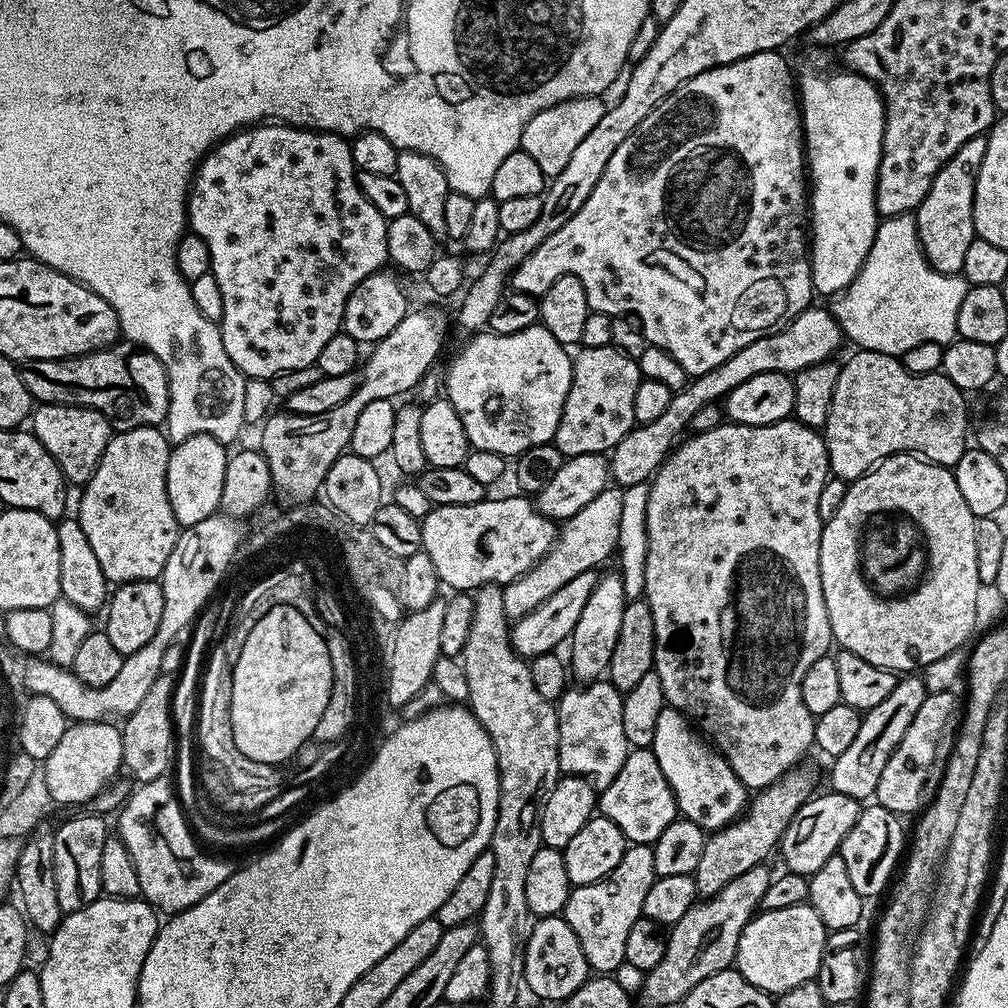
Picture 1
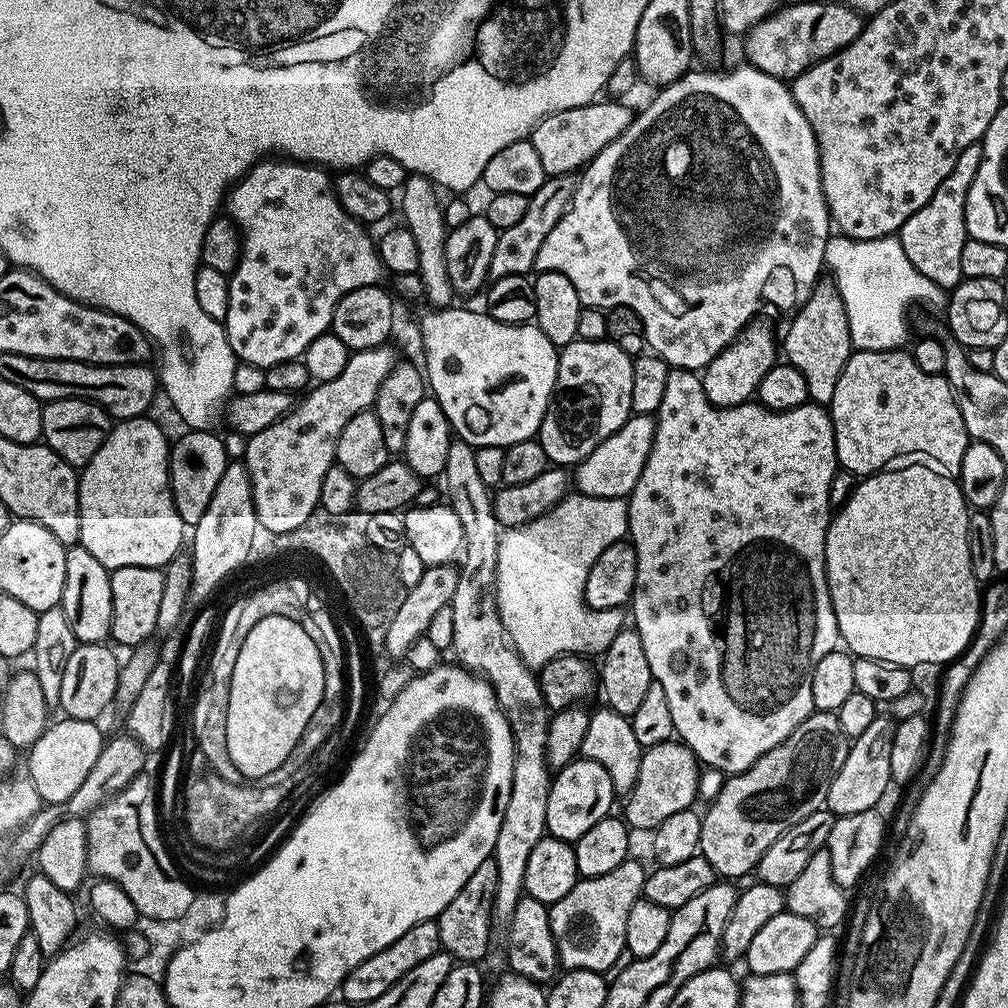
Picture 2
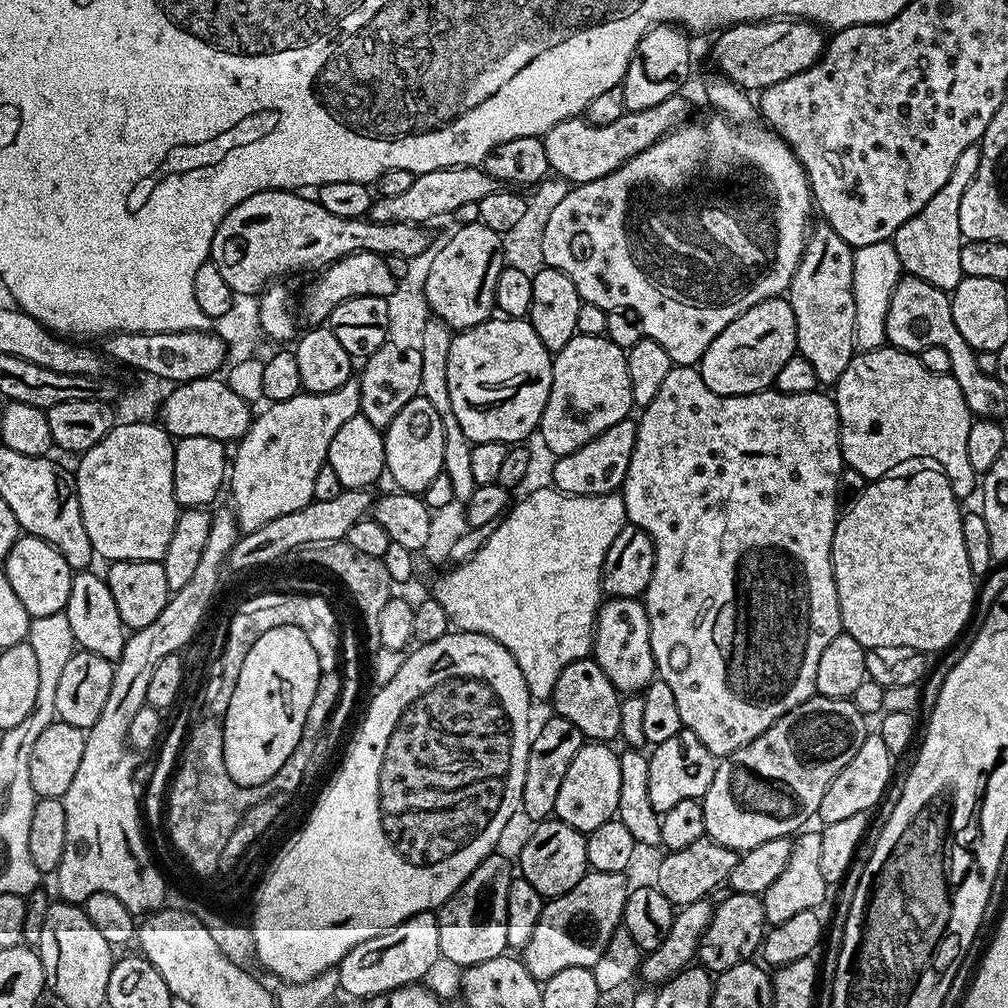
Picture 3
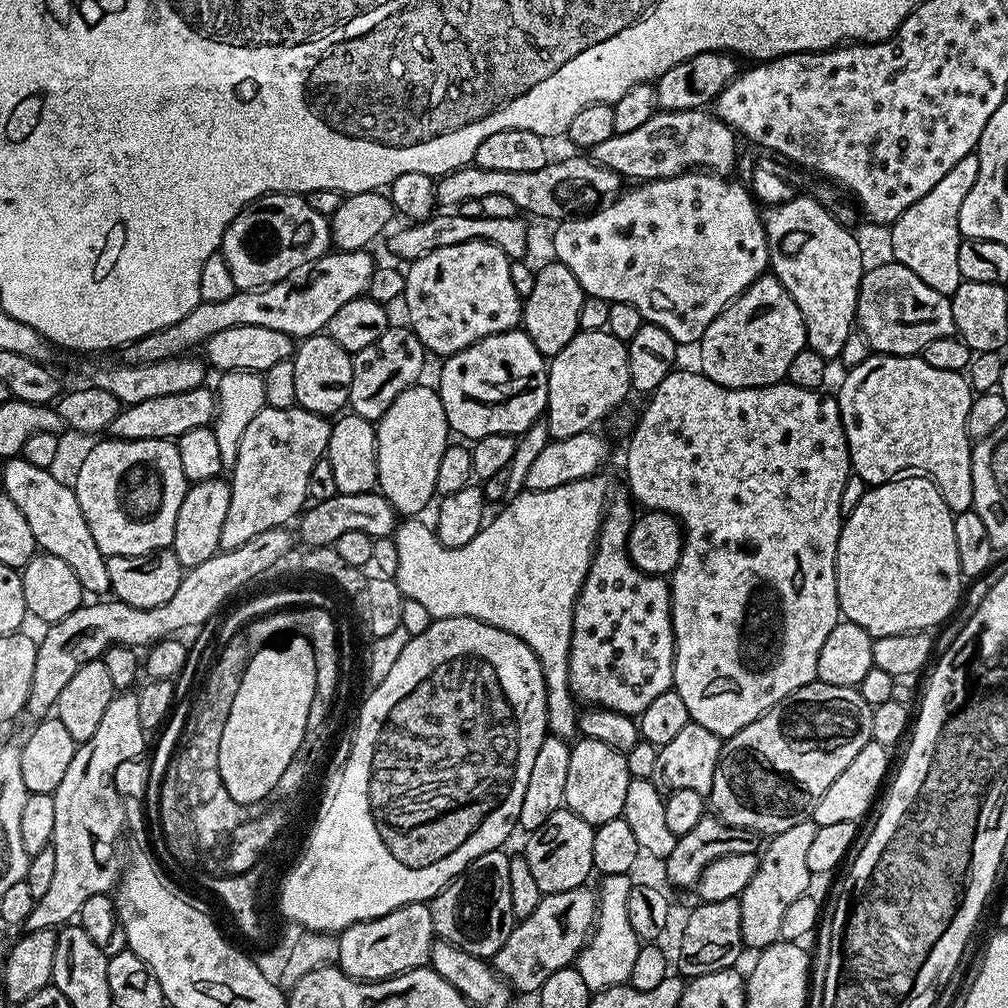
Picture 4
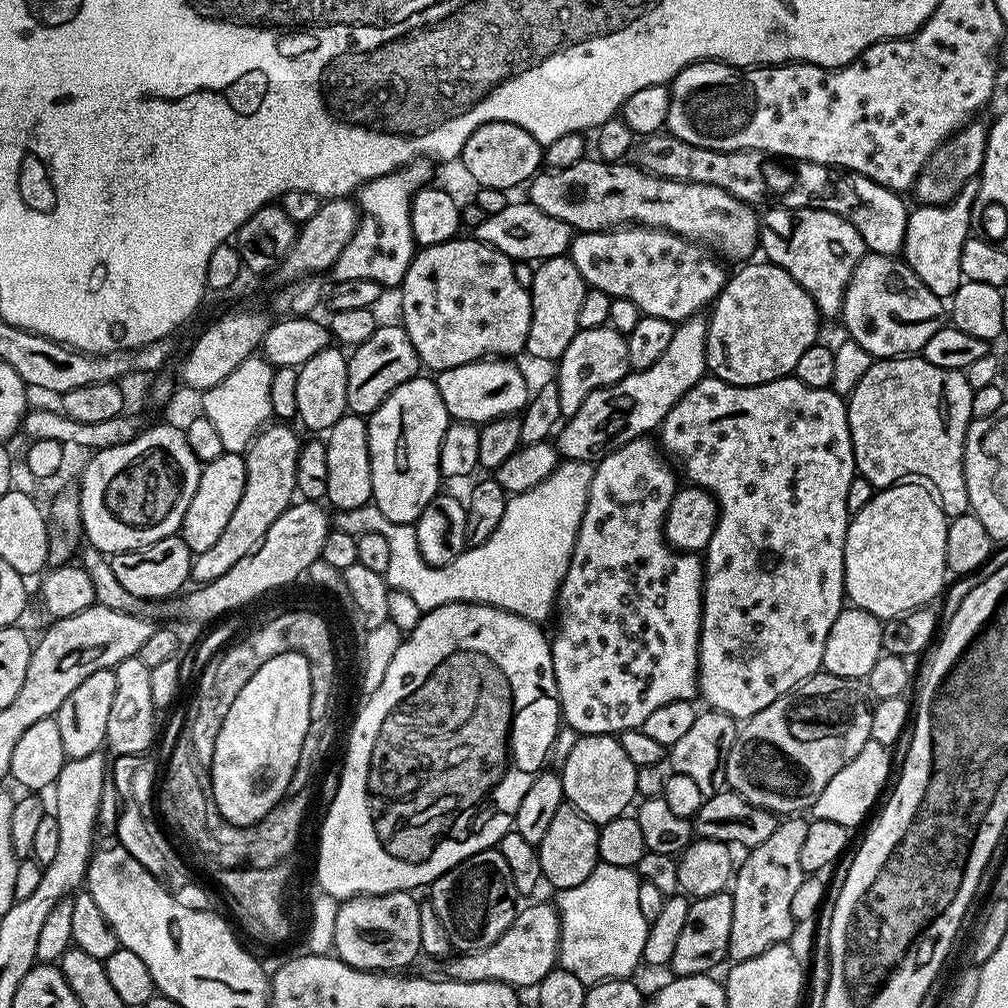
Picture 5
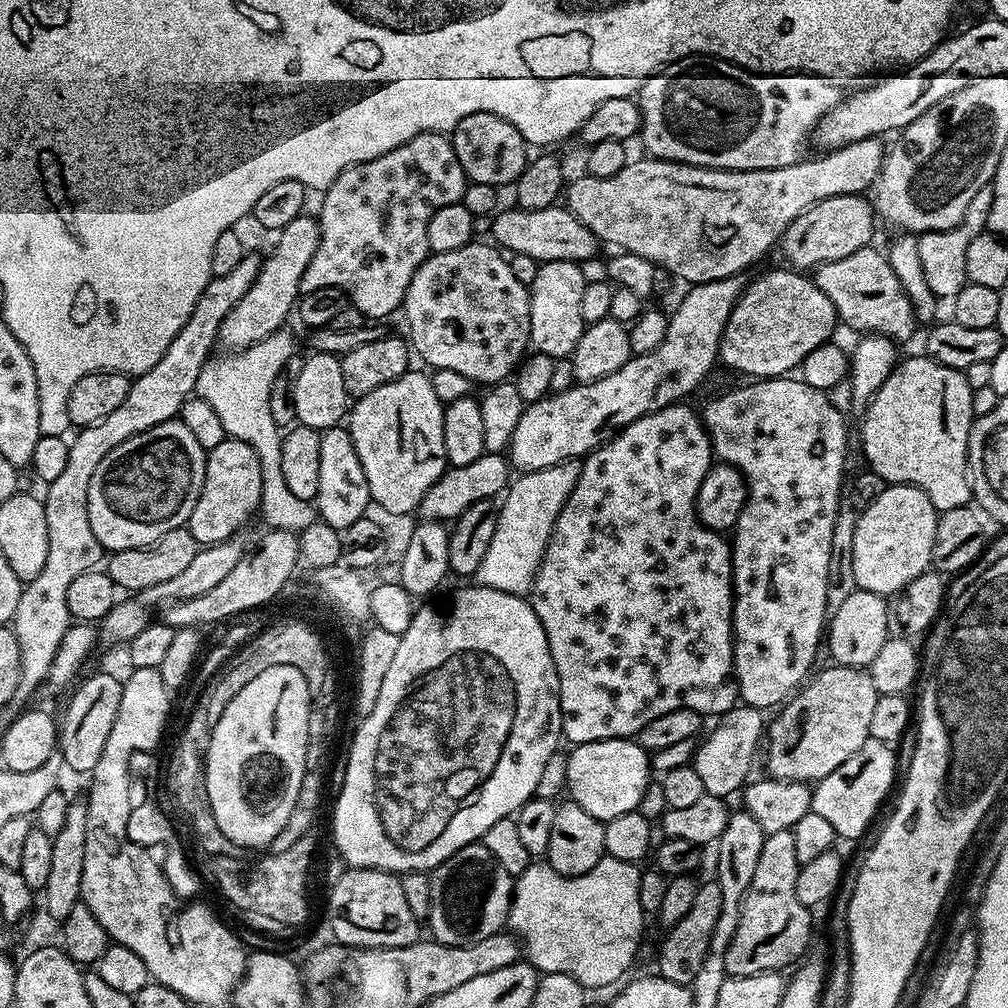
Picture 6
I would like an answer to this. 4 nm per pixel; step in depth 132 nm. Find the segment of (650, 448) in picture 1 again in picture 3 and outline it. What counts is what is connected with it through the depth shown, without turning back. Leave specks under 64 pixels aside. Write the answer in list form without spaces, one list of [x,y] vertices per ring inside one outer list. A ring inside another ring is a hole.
[[[629,418],[610,426],[610,430],[586,442],[586,446],[565,456],[555,457],[556,465],[552,468],[551,487],[571,496],[601,496],[611,492],[620,492],[624,486],[626,470],[630,470],[630,454],[634,454],[635,441],[635,419]]]

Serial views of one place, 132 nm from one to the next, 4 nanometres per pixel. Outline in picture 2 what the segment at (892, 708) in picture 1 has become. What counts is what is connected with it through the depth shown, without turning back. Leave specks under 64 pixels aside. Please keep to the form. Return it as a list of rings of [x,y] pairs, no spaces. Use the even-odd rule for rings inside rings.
[[[878,714],[874,722],[870,722],[869,728],[851,741],[846,762],[842,762],[838,774],[834,774],[834,782],[830,782],[826,808],[833,817],[862,814],[862,810],[870,810],[879,805],[878,802],[883,798],[888,784],[893,783],[890,774],[890,746],[894,742],[895,729],[894,720],[884,714]]]

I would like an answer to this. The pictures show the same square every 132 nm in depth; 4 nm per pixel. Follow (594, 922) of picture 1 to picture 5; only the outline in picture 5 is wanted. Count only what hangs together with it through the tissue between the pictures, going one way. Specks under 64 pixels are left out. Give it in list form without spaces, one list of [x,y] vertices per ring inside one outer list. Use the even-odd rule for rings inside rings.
[[[551,903],[532,904],[529,908],[521,907],[516,913],[516,920],[486,950],[466,952],[457,955],[451,961],[451,979],[462,982],[502,982],[517,990],[535,989],[537,984],[550,974],[558,964],[560,951],[560,914]]]

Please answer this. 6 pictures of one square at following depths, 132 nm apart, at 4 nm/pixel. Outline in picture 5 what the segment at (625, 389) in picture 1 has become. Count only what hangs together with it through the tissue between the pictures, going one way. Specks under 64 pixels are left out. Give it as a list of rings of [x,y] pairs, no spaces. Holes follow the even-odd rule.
[[[613,298],[610,302],[610,318],[603,328],[581,328],[576,337],[566,346],[555,365],[554,383],[558,386],[558,403],[562,405],[561,417],[575,414],[578,406],[594,394],[594,390],[610,386],[627,376],[630,369],[626,358],[626,338],[634,326],[638,326],[641,311],[626,298]]]

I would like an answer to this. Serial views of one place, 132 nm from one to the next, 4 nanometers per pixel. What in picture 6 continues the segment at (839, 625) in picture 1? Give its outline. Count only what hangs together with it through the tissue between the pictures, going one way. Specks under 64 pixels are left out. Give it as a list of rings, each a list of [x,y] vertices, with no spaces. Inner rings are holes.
[[[894,484],[887,486],[878,497],[868,500],[868,509],[861,511],[856,518],[854,530],[854,578],[861,592],[873,592],[891,598],[897,592],[914,582],[918,574],[929,571],[934,550],[934,530],[936,529],[937,510],[930,498],[913,484]]]

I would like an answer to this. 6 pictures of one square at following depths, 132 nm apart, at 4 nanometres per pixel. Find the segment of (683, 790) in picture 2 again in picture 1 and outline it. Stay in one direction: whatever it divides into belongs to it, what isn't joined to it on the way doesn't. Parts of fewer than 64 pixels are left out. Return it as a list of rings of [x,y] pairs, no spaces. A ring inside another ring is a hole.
[[[632,748],[629,751],[626,762],[622,762],[622,770],[618,770],[618,778],[599,793],[598,812],[622,830],[629,845],[655,844],[662,830],[678,818],[670,782],[666,782],[666,774],[662,774],[662,766],[658,766],[658,758],[654,758],[651,748]]]

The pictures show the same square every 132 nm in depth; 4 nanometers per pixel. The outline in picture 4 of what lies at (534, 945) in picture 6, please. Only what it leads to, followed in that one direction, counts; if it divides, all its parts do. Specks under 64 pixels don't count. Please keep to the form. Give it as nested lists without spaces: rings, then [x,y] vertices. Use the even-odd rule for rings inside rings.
[[[614,874],[603,877],[599,882],[598,919],[594,929],[594,944],[596,940],[597,949],[589,947],[574,961],[578,974],[582,974],[582,982],[586,982],[588,991],[593,994],[604,988],[628,984],[630,974],[634,970],[634,958],[638,958],[638,950],[642,947],[640,937],[634,934],[634,926],[630,926],[630,914],[626,914],[626,898],[630,898],[633,877]]]

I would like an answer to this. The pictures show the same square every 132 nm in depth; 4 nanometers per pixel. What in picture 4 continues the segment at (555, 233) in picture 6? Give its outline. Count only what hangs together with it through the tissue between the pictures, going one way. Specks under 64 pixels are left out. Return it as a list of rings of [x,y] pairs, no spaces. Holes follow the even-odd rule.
[[[433,214],[427,220],[409,223],[408,228],[400,228],[388,240],[388,248],[403,262],[411,262],[438,250],[442,246],[458,246],[467,240],[485,240],[501,248],[509,258],[520,258],[528,248],[528,232],[524,229],[523,219],[517,218],[462,218],[458,214],[439,216]]]

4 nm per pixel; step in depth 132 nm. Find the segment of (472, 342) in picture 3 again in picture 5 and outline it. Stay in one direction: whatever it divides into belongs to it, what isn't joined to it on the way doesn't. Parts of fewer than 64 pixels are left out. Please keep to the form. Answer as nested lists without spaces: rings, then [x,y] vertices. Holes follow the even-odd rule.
[[[508,358],[475,360],[469,364],[454,366],[445,372],[435,373],[434,379],[438,386],[438,394],[442,394],[442,402],[446,406],[449,417],[453,421],[461,420],[467,424],[479,426],[503,416],[515,416],[523,413],[524,407],[528,405],[530,399],[530,387],[528,388],[528,380],[524,377],[523,370],[516,365],[516,362]]]

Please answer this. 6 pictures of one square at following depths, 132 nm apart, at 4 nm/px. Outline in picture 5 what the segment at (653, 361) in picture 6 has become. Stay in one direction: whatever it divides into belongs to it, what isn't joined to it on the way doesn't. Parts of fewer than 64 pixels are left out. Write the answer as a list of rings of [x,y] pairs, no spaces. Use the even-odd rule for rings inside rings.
[[[700,314],[679,321],[674,327],[674,338],[670,338],[670,346],[666,346],[662,358],[658,358],[654,366],[646,366],[641,372],[629,371],[618,382],[594,390],[575,414],[563,421],[554,440],[559,455],[565,460],[598,462],[606,454],[626,446],[626,442],[655,433],[682,394],[705,379],[709,371],[707,330],[708,321]]]

